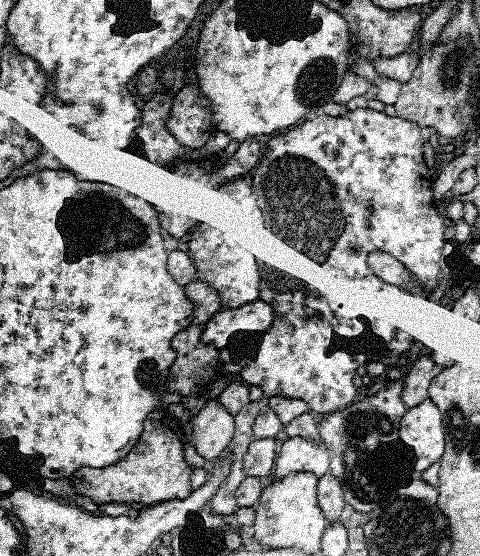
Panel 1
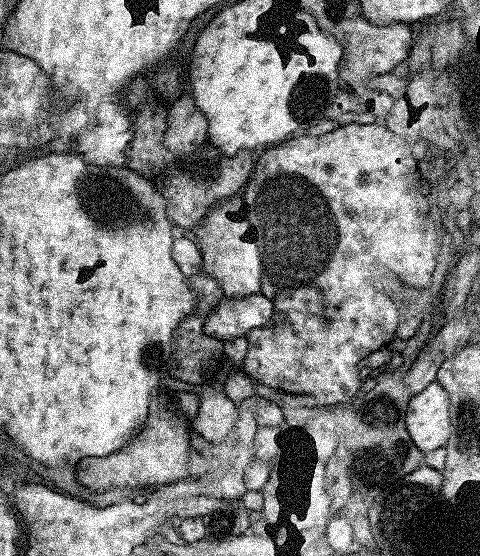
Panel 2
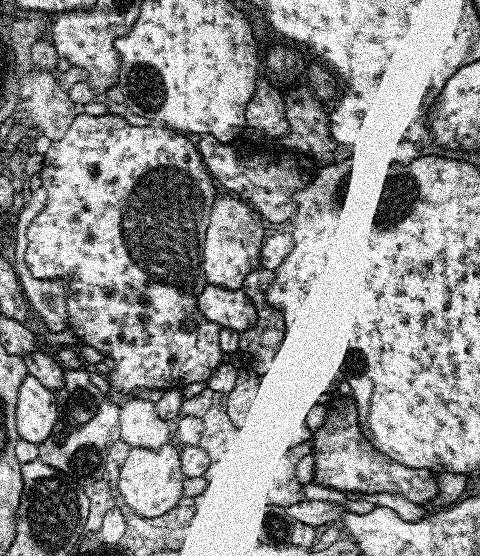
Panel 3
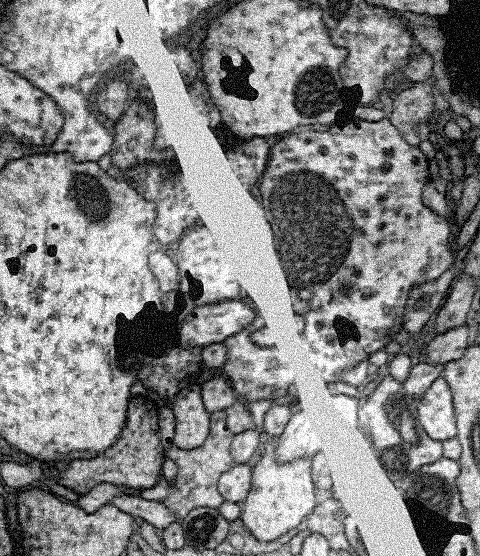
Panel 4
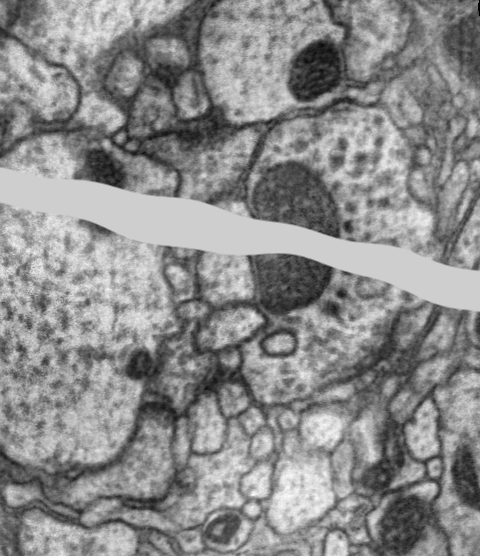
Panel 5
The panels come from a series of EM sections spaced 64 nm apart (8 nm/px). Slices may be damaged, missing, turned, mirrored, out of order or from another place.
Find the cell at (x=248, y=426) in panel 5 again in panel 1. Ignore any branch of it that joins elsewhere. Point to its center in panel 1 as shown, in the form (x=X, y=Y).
(x=267, y=426)

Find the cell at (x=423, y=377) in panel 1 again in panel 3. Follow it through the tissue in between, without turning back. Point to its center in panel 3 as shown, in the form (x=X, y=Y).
(x=43, y=368)

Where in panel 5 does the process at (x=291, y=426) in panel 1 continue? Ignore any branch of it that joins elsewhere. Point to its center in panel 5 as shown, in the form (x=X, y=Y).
(x=290, y=421)

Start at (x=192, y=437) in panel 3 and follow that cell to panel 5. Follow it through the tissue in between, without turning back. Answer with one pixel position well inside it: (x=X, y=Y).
(x=261, y=445)

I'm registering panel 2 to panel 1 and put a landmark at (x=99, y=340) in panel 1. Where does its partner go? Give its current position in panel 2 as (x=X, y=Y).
(x=107, y=324)

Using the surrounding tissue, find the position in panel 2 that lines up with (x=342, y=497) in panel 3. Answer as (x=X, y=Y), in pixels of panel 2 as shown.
(x=157, y=489)

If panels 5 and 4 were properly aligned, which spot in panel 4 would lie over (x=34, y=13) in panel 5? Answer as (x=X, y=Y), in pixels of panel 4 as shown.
(x=12, y=38)

